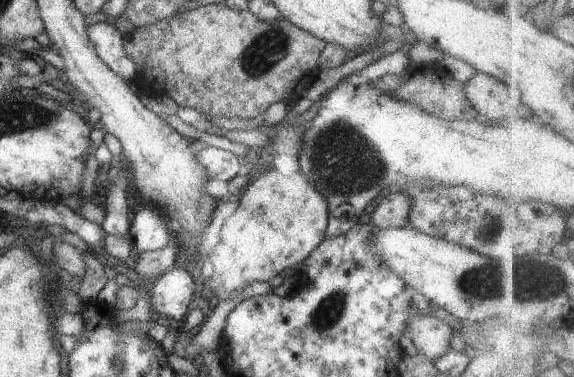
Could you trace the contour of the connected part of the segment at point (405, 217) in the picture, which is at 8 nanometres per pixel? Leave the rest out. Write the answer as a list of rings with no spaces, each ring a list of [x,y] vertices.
[[[386,192],[384,199],[370,214],[370,224],[378,229],[401,229],[410,226],[413,200],[406,193]]]

